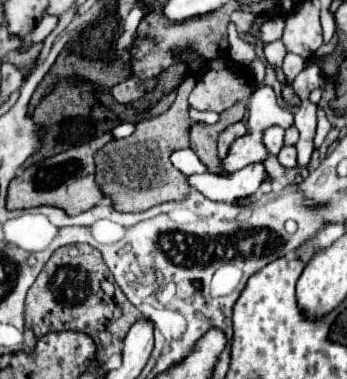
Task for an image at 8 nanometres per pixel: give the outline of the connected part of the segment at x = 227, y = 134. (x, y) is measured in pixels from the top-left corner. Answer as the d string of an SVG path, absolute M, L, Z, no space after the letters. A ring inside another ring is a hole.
M243 122L231 124L229 128L225 128L225 130L219 134L219 156L221 156L221 158L223 158L223 154L227 154L229 144L231 144L239 134L245 134L245 124L243 124Z

